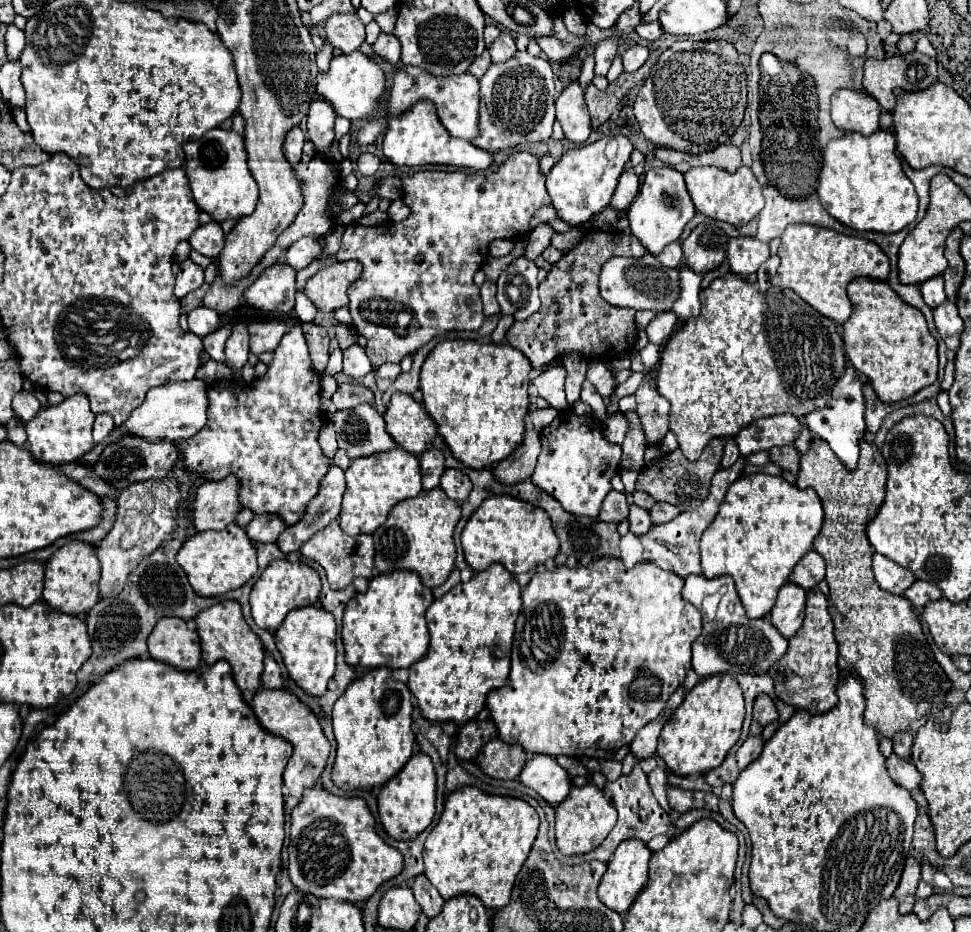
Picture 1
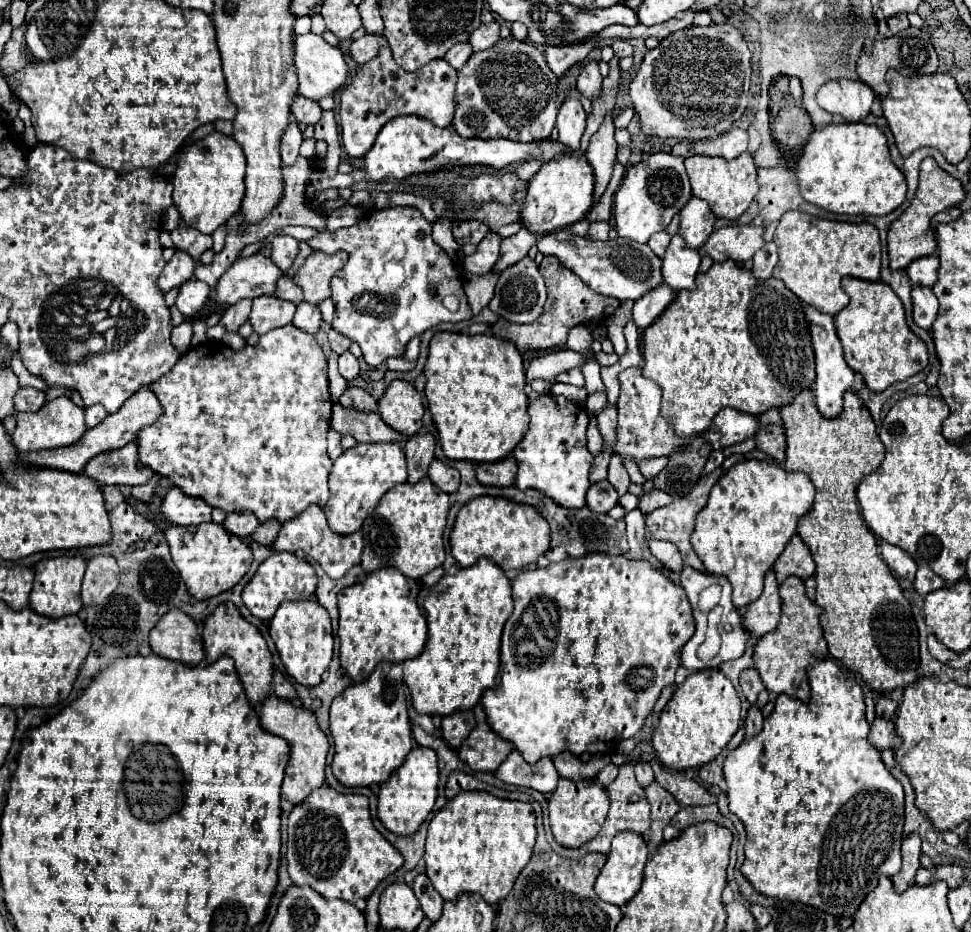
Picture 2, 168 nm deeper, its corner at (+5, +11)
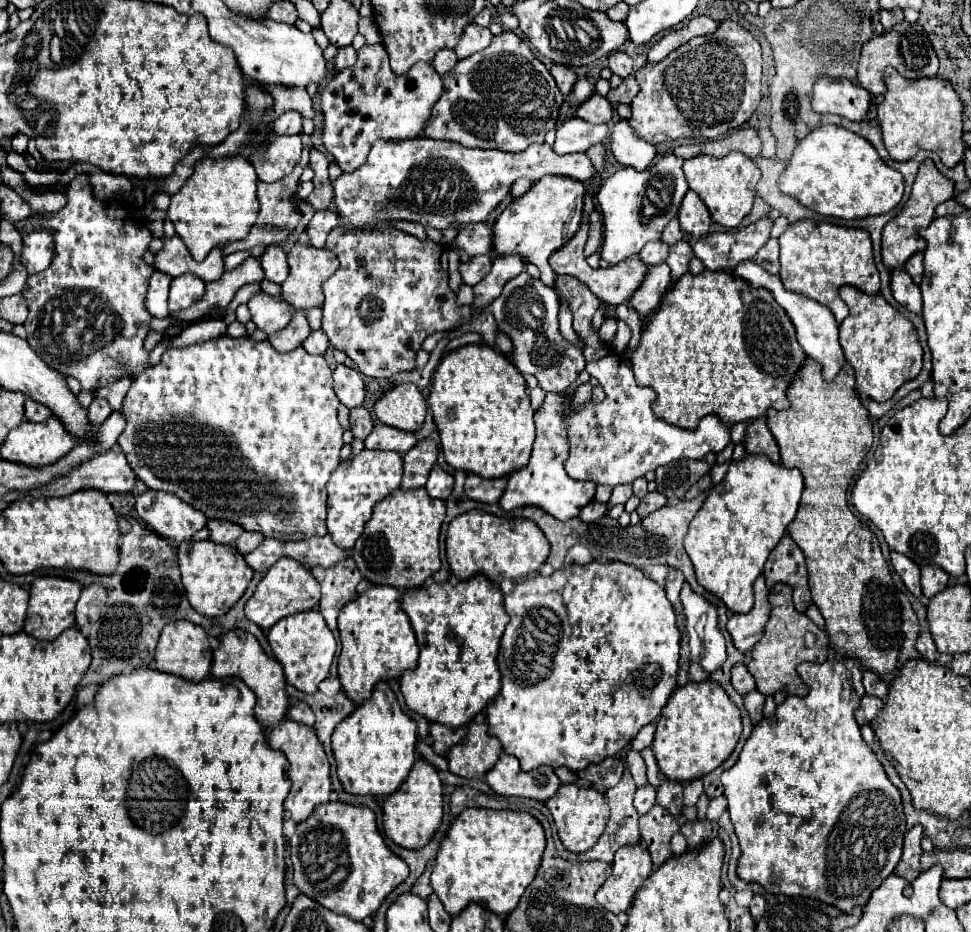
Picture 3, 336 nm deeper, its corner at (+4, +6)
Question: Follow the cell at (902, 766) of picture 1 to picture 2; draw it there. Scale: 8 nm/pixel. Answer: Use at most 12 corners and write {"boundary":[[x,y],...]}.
{"boundary":[[876,717],[868,741],[878,751],[896,749],[900,737],[892,719]]}

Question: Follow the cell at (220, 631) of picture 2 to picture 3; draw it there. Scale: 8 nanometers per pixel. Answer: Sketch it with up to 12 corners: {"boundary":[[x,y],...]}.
{"boundary":[[249,632],[213,654],[213,678],[237,676],[257,696],[263,728],[287,718],[283,666]]}

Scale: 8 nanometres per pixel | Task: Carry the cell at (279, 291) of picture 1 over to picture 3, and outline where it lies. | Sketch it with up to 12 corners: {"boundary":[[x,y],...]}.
{"boundary":[[257,258],[225,272],[205,286],[199,302],[169,312],[171,320],[195,322],[225,310],[235,292],[261,282]]}

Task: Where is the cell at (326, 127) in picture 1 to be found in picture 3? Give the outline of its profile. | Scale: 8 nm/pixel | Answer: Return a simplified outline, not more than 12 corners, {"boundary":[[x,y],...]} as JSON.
{"boundary":[[285,112],[273,122],[273,136],[301,132],[301,114]]}

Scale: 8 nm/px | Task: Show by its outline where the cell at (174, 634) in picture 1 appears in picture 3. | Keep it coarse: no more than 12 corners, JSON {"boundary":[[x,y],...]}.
{"boundary":[[191,622],[165,626],[157,670],[189,682],[211,674],[213,650]]}

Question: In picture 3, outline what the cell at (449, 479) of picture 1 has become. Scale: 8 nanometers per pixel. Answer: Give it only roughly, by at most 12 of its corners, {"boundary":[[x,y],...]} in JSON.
{"boundary":[[433,466],[425,490],[431,498],[447,500],[453,476]]}

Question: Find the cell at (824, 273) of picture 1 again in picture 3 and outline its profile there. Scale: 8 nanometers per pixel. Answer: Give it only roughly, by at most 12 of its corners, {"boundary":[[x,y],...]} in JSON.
{"boundary":[[799,220],[781,282],[849,314],[841,286],[879,294],[869,232]]}

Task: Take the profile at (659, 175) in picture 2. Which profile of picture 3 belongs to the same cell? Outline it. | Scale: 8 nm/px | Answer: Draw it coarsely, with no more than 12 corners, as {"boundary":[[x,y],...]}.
{"boundary":[[669,154],[669,188],[621,168],[597,192],[601,258],[617,264],[659,240],[689,190]]}

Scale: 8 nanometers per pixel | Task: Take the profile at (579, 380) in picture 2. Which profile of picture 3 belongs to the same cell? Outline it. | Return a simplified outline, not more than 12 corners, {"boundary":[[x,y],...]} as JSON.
{"boundary":[[521,272],[491,304],[513,364],[565,394],[585,368],[559,296]]}

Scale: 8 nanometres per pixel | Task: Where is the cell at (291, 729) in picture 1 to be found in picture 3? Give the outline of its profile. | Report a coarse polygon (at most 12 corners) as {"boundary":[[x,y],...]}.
{"boundary":[[285,720],[269,746],[289,760],[287,816],[329,802],[329,760],[313,728]]}

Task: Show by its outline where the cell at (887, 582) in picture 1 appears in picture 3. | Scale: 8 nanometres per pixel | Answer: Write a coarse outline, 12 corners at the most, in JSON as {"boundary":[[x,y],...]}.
{"boundary":[[891,552],[891,564],[907,590],[921,598],[919,566],[899,552]]}

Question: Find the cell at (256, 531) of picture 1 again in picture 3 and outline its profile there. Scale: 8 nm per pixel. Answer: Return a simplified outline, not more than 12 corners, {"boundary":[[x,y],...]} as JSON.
{"boundary":[[207,520],[209,540],[233,544],[245,530],[233,522]]}

